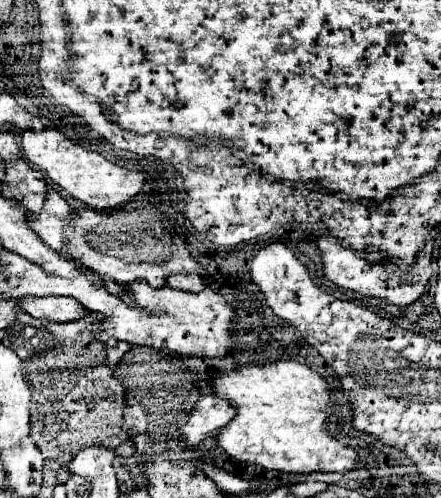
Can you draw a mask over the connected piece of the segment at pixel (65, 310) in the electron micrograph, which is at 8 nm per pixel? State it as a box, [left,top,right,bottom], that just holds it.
[21,296,89,322]

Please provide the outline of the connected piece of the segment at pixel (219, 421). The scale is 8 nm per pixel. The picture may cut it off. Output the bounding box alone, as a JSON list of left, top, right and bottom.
[181,394,235,446]

